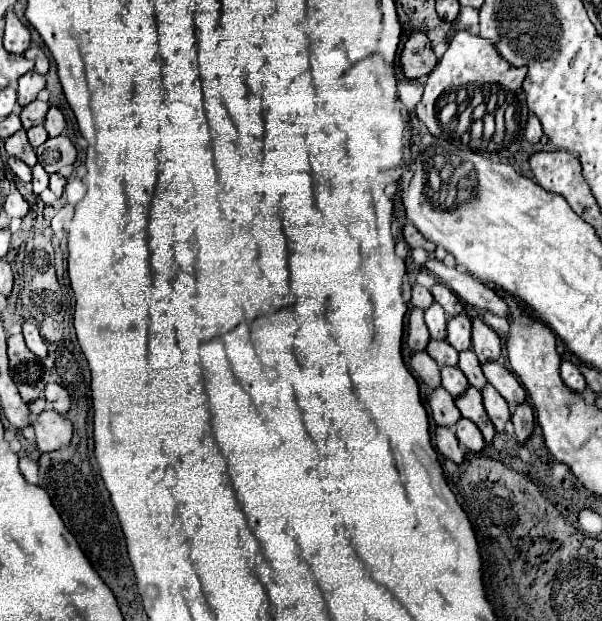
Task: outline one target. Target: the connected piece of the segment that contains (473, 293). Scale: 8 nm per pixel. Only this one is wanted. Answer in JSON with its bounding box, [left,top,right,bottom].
[426,259,510,317]

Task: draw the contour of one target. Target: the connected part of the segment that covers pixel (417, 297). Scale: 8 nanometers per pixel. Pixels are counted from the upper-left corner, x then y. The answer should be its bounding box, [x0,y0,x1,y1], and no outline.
[410,285,432,309]

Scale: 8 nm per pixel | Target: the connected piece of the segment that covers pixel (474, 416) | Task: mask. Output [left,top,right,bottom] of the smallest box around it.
[454,387,496,443]

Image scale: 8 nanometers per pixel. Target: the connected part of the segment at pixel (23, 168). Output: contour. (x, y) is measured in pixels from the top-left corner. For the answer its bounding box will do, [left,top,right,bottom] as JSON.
[8,157,32,183]

